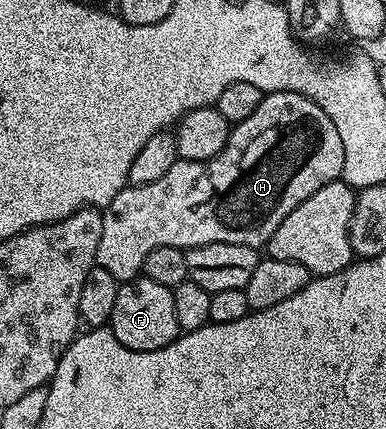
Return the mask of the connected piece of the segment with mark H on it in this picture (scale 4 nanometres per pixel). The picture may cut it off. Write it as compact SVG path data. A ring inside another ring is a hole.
M273 91L264 94L261 105L257 105L257 110L246 121L241 121L232 126L229 141L225 145L225 149L221 149L221 153L217 153L217 157L213 157L209 161L180 159L173 165L173 169L169 169L169 173L165 173L165 177L153 181L153 185L141 185L140 187L128 185L123 187L121 193L117 193L117 197L113 197L113 201L109 201L109 205L102 208L101 241L97 241L96 264L101 269L113 273L113 277L118 279L120 284L124 284L131 279L140 278L145 257L149 257L149 253L158 247L190 249L201 245L228 243L229 245L249 245L256 249L262 248L269 241L269 237L273 237L277 225L281 225L281 221L285 221L285 217L289 217L289 213L293 213L293 209L297 209L297 205L301 205L301 201L313 197L313 193L317 193L317 189L336 182L342 176L344 161L345 153L341 145L341 136L337 134L333 121L329 121L329 117L317 104L306 99L304 95L298 95L292 91Z

